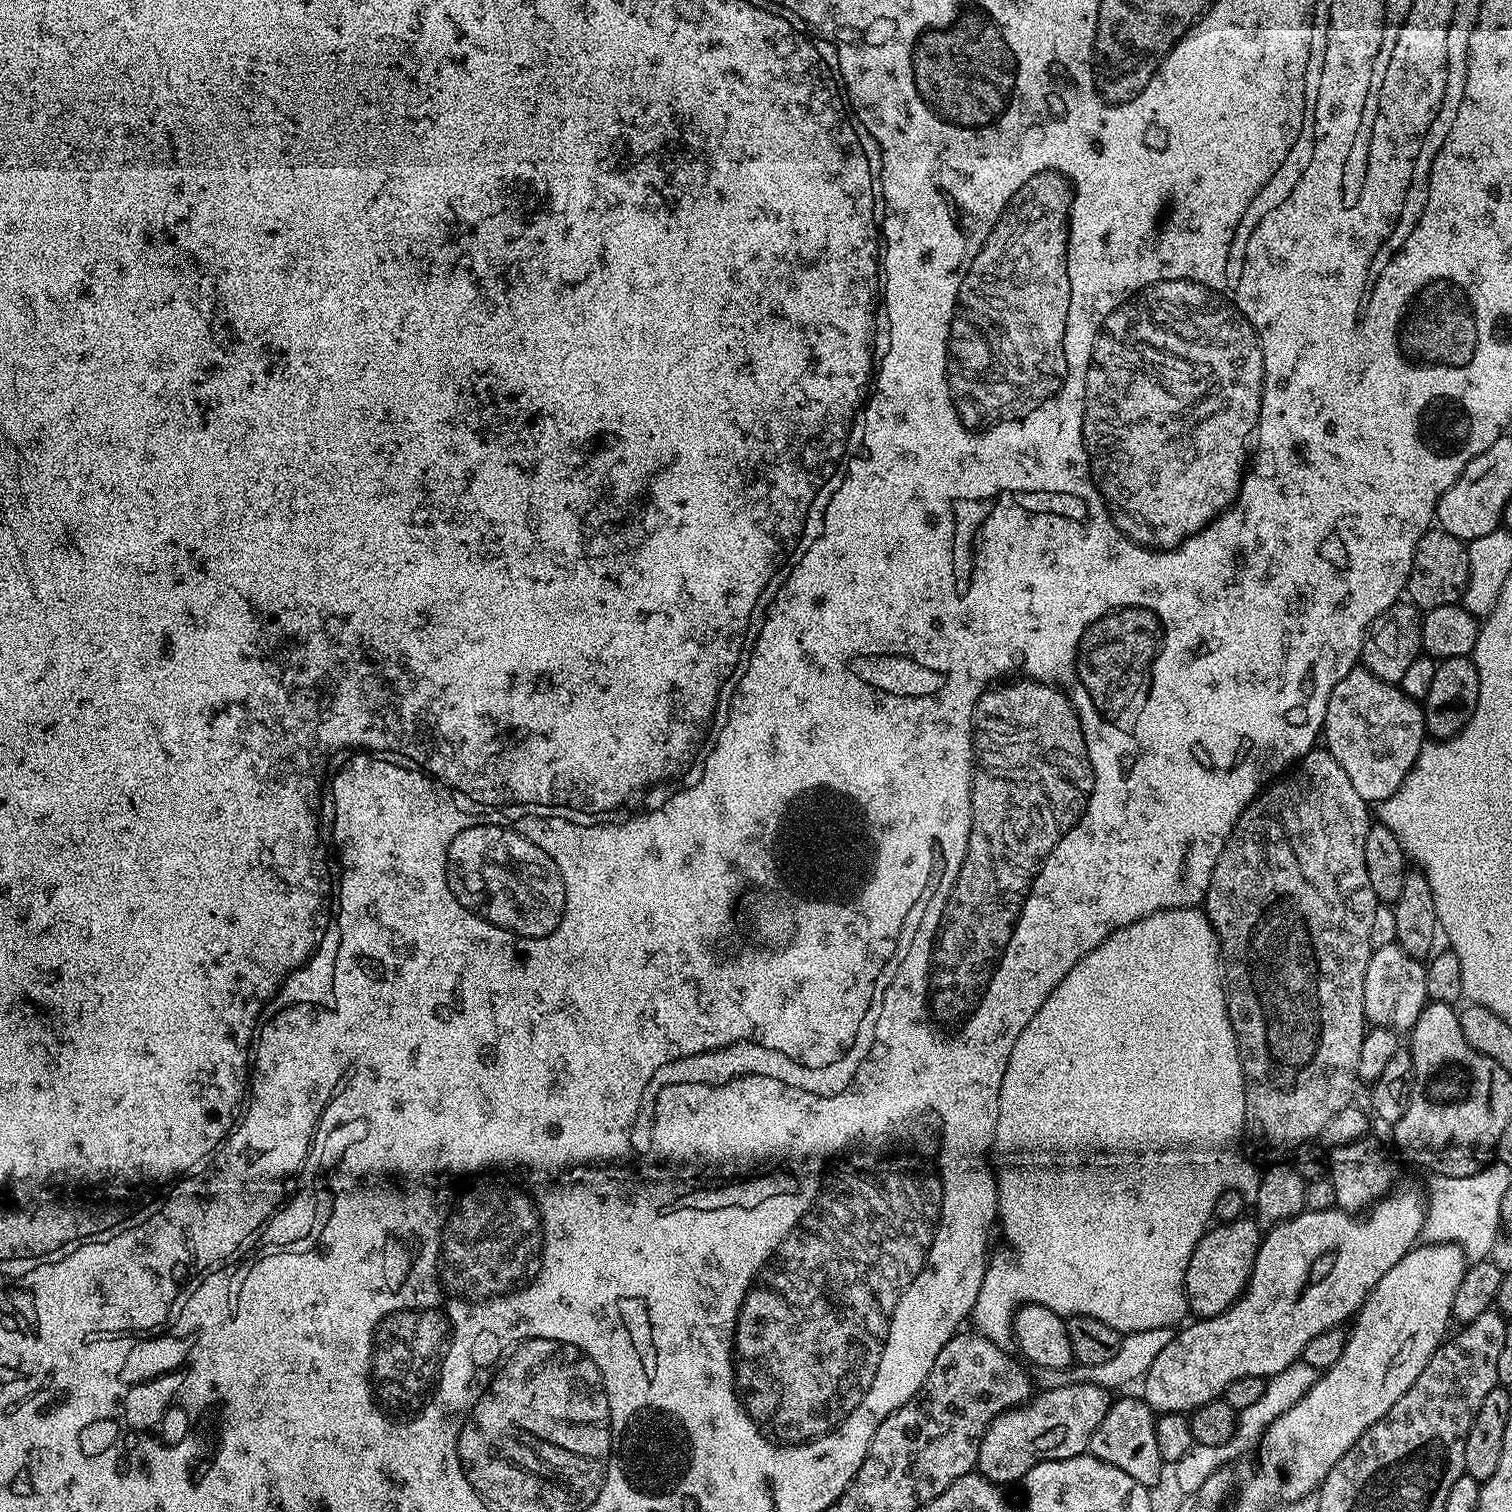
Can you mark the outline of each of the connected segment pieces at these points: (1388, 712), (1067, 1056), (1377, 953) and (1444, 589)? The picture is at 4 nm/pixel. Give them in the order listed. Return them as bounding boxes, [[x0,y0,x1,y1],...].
[[1322,666,1426,806],[990,907,1261,1334],[1364,943,1429,1034],[1406,526,1471,610]]

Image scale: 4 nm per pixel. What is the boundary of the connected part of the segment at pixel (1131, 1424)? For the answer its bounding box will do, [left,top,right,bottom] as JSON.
[1090,1399,1162,1489]

